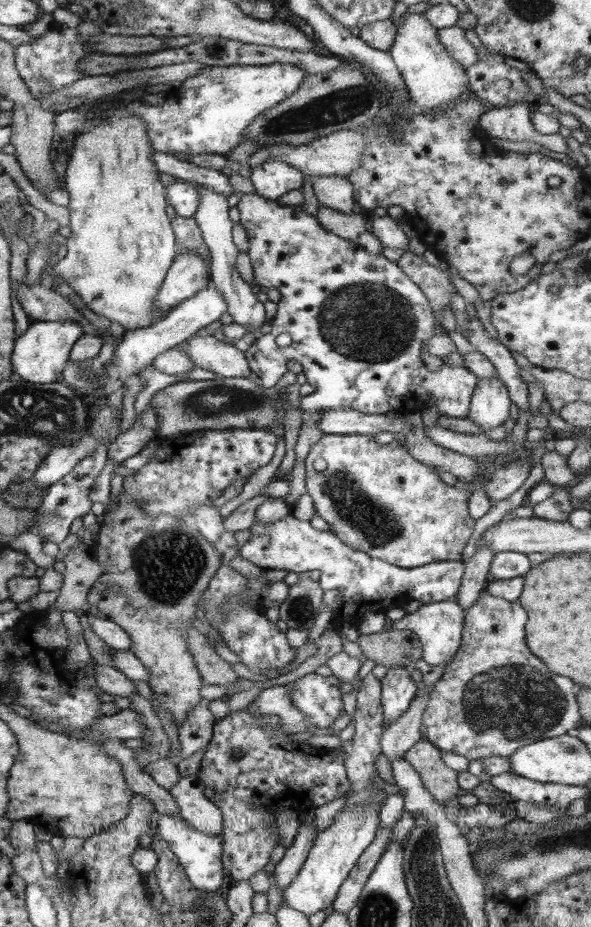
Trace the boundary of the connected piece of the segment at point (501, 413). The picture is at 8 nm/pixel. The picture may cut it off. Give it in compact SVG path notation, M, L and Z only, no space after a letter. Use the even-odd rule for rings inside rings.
M497 374L488 379L478 379L468 417L478 427L482 427L482 432L485 432L496 426L502 426L502 423L510 417L511 404L508 389Z

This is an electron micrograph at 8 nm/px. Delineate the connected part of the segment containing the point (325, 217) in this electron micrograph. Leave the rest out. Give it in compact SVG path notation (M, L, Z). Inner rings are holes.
M320 205L315 218L327 232L344 240L357 241L360 234L370 231L370 219L359 210L353 214L342 214L338 210Z

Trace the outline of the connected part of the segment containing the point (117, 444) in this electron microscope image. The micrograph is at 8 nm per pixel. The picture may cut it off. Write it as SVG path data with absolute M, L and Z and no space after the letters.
M148 405L138 417L134 425L124 433L119 433L110 443L107 458L114 463L122 463L127 458L138 454L148 442L154 440L158 435L158 415L152 405Z

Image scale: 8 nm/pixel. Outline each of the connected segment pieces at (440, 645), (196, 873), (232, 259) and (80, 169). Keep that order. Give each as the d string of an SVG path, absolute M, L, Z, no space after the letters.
M458 596L449 600L424 604L414 613L408 613L401 620L392 622L393 630L410 630L421 643L422 660L432 666L442 666L454 660L456 651L461 646L465 622L465 611L458 603Z
M158 815L157 836L165 841L170 850L176 854L180 866L184 868L187 877L194 883L196 889L204 891L218 891L229 884L228 876L222 868L222 840L221 836L209 836L198 832L190 823L176 815Z
M194 184L200 191L200 198L198 198L198 209L194 214L193 219L197 221L202 239L208 245L210 251L209 278L211 283L218 287L218 291L222 298L226 301L227 311L233 318L233 322L240 324L246 328L248 332L252 330L252 334L256 333L254 341L260 337L259 329L267 321L266 313L264 313L264 303L262 303L257 295L252 292L250 284L248 284L236 270L236 257L238 257L238 247L234 244L232 238L232 230L235 223L229 218L229 209L227 197L224 194L218 194L202 184Z
M120 104L120 106L112 108L112 110L108 110L100 124L96 124L93 128L78 133L78 135L74 135L69 139L69 143L65 146L65 149L69 152L69 160L66 164L66 172L64 172L64 186L66 186L64 189L68 191L70 196L67 208L70 210L69 227L72 232L67 239L62 240L66 245L67 254L51 271L52 276L62 276L66 283L82 297L86 308L90 308L92 312L100 316L106 316L111 322L116 320L116 322L122 324L126 331L148 327L161 318L158 316L158 312L154 310L154 307L156 307L154 303L156 303L158 289L162 286L162 281L164 281L170 265L178 254L178 247L180 247L172 231L171 220L166 213L166 187L160 183L160 171L156 168L156 164L152 159L155 151L146 132L147 125L143 124L143 119L133 114L133 112L125 110L124 104Z

